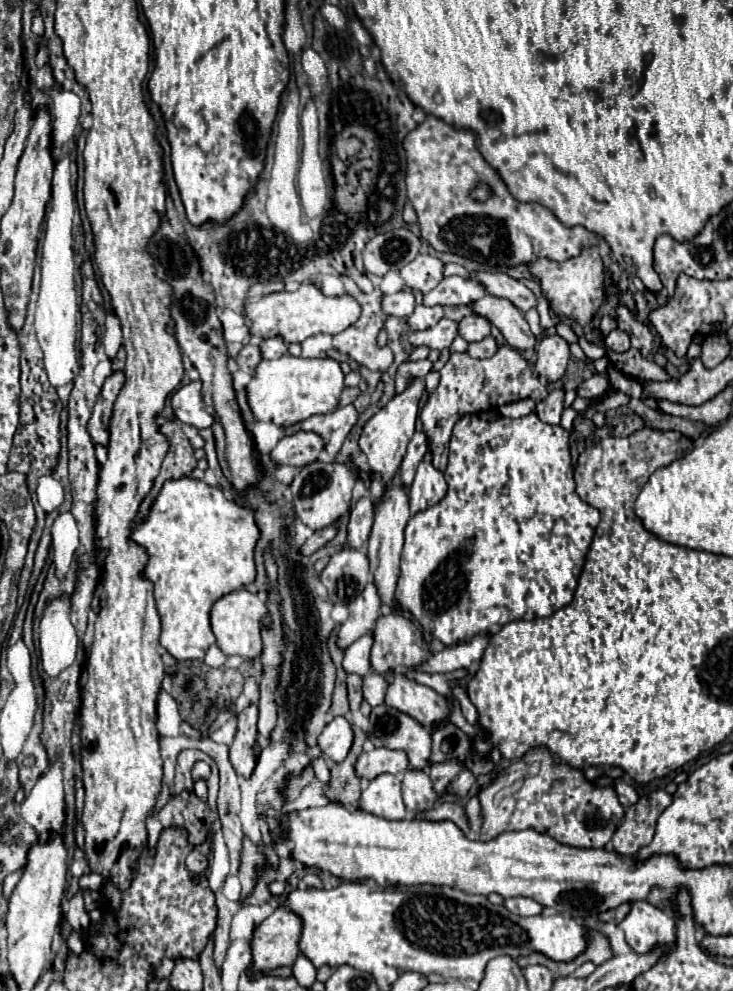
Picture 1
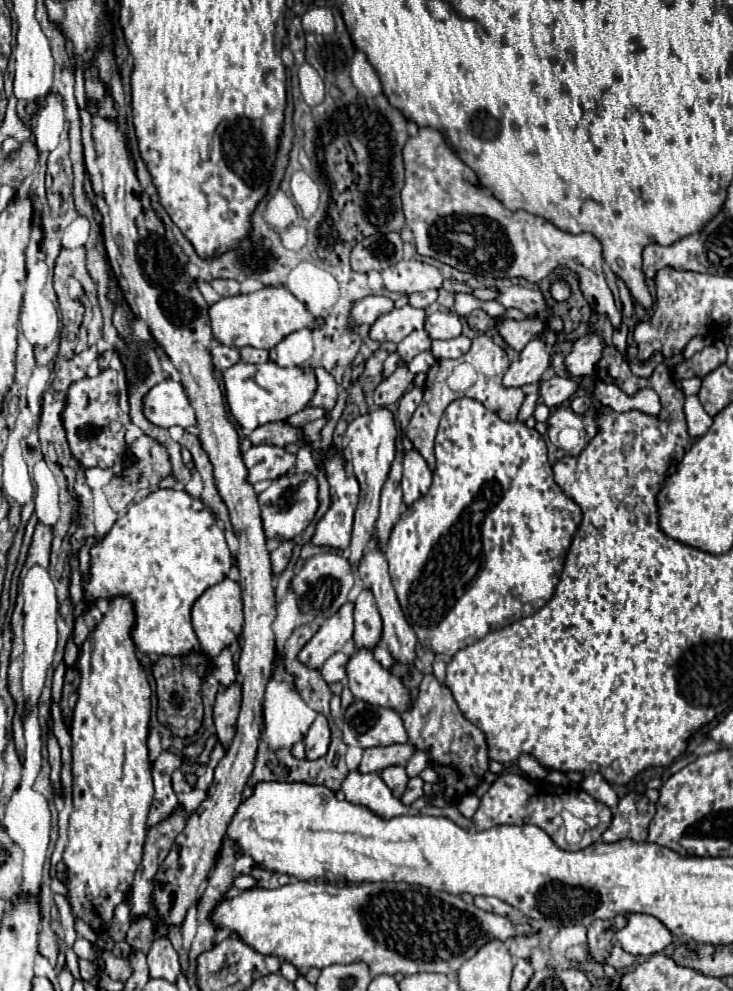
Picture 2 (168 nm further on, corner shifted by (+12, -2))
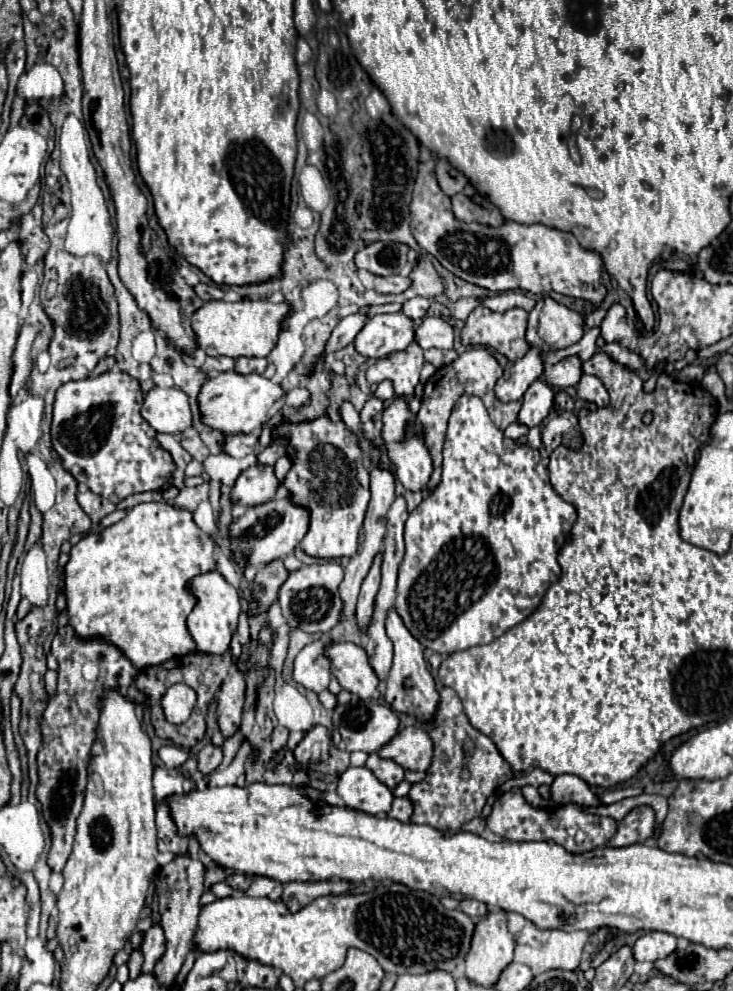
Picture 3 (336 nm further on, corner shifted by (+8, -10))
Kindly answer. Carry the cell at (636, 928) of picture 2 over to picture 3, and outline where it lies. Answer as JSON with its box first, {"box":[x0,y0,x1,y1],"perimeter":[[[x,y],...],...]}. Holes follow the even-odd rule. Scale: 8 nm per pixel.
{"box":[634,932,676,962],"perimeter":[[[646,932],[634,942],[634,958],[656,962],[676,950],[676,936],[666,932]]]}

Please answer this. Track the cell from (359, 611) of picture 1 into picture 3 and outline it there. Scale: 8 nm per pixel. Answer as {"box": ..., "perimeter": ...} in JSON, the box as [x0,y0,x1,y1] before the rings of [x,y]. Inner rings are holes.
{"box":[292,640,330,692],"perimeter":[[[316,640],[308,644],[294,660],[294,672],[292,678],[296,684],[304,686],[312,692],[322,692],[328,688],[330,682],[330,662],[322,658],[322,646],[326,646],[324,640]]]}

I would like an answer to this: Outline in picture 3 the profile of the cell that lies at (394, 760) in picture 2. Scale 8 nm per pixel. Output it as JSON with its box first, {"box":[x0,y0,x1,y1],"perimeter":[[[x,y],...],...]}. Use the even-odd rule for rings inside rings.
{"box":[378,726,434,772],"perimeter":[[[418,726],[402,728],[388,744],[384,744],[378,754],[382,758],[398,762],[404,770],[426,772],[432,762],[434,744],[430,734]]]}

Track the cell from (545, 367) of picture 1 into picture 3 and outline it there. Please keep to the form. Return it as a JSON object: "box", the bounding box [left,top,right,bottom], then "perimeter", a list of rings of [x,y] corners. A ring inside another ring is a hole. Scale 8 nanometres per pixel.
{"box":[496,346,544,402],"perimeter":[[[532,346],[524,358],[520,358],[518,362],[514,362],[504,376],[496,382],[496,398],[500,402],[512,402],[512,400],[520,400],[522,394],[528,390],[530,382],[538,380],[542,376],[544,364],[540,358],[540,350],[536,346]]]}

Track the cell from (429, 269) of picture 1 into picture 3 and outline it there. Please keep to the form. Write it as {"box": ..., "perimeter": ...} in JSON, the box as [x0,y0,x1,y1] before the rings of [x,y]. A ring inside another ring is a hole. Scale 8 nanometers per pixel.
{"box":[374,276,410,294],"perimeter":[[[376,276],[374,278],[374,290],[378,294],[400,294],[402,290],[406,290],[410,286],[410,278],[402,278],[402,276]]]}

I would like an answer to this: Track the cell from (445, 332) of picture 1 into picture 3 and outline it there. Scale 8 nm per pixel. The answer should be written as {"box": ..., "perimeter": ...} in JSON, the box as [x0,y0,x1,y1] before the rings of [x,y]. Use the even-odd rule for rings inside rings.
{"box":[366,342,424,396],"perimeter":[[[412,342],[406,350],[376,360],[366,370],[368,382],[378,384],[382,380],[390,380],[398,396],[414,396],[414,388],[418,384],[418,376],[424,364],[422,352],[424,350],[416,342]]]}

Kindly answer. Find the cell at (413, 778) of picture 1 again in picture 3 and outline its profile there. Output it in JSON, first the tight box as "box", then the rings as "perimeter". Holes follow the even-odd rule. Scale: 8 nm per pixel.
{"box":[364,752,404,788],"perimeter":[[[376,752],[374,754],[368,754],[368,760],[364,764],[368,770],[372,770],[372,774],[382,782],[386,784],[388,788],[394,788],[398,782],[404,780],[404,768],[398,766],[396,762],[390,762],[390,760],[384,760],[380,758]]]}

